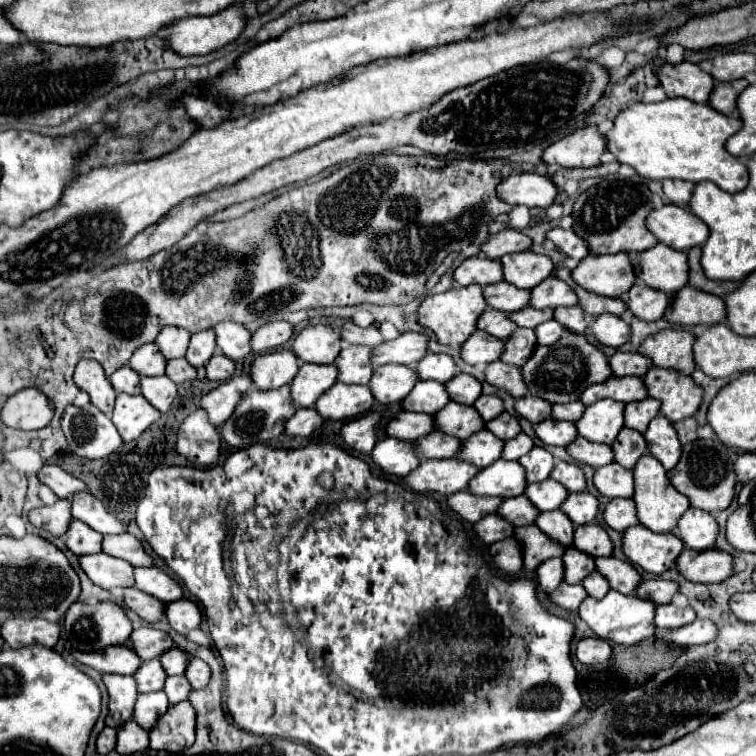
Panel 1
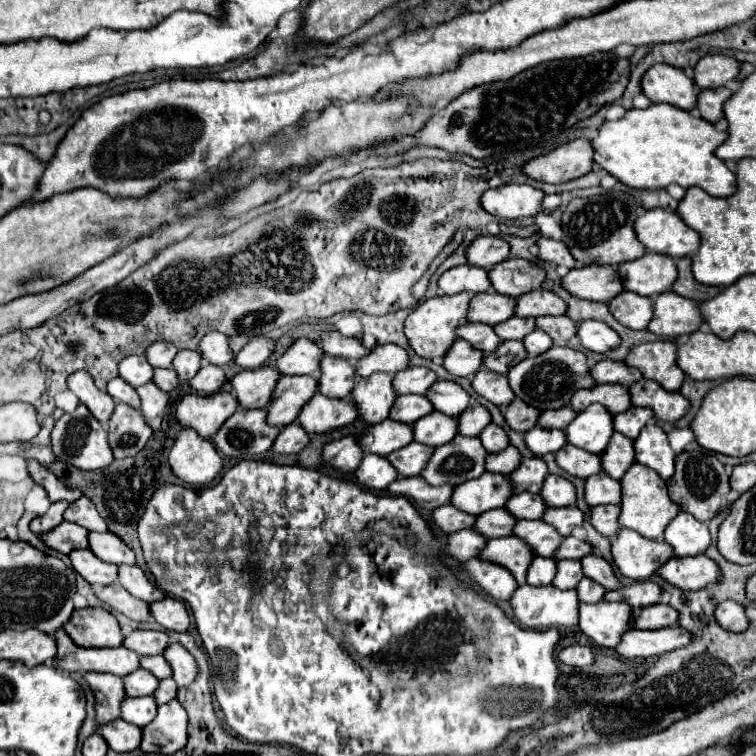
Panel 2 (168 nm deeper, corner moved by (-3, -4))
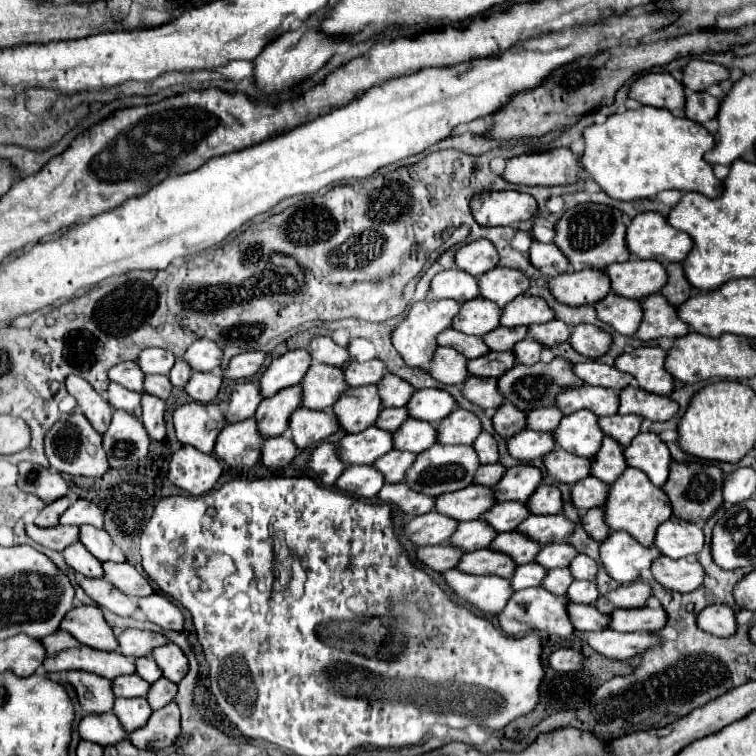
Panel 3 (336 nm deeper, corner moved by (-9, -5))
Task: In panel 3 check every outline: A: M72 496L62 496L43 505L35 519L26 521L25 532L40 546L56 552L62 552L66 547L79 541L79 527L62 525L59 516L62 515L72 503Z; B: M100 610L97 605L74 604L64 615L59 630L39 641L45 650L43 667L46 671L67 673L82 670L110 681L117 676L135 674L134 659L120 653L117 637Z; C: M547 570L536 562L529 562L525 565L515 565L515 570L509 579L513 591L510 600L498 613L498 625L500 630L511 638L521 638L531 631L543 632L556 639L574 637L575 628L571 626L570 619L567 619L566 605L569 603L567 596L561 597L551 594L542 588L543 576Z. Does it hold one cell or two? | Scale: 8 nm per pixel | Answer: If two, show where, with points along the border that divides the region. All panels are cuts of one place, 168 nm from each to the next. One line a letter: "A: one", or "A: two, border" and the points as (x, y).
A: two, border (30, 521), (42, 527), (58, 523)
B: two, border (59, 629), (65, 630), (83, 645), (89, 645), (96, 649), (118, 651)
C: two, border (540, 586), (526, 587), (513, 592)

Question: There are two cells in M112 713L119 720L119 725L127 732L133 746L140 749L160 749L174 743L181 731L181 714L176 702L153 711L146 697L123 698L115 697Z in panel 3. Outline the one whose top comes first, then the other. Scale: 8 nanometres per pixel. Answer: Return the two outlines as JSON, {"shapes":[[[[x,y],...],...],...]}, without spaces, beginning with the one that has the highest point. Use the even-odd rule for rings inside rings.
{"shapes":[[[[115,697],[112,708],[112,713],[119,720],[119,725],[122,725],[122,729],[129,735],[146,724],[147,720],[150,719],[151,712],[153,710],[146,697]]],[[[176,702],[153,711],[142,728],[128,735],[133,746],[140,749],[160,749],[174,743],[181,731],[181,714]]]]}

